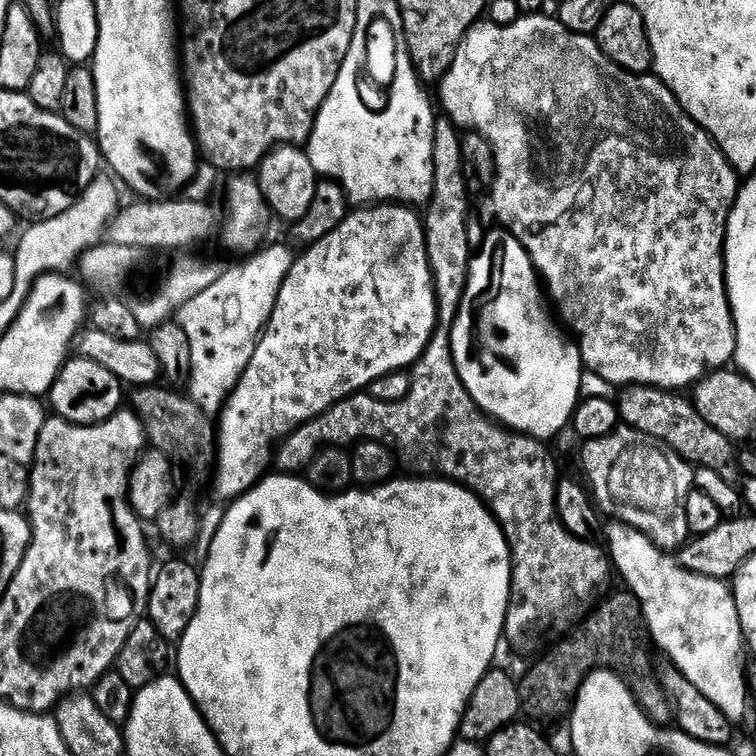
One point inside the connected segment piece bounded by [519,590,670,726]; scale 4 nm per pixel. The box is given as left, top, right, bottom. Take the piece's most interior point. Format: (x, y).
(609, 637)

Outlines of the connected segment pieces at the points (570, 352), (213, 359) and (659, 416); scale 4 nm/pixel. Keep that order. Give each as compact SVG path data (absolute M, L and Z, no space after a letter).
M508 234L505 237L499 245L499 249L504 251L504 261L494 264L494 274L500 277L500 296L496 296L496 304L484 312L484 320L479 321L480 332L477 338L480 339L480 360L468 368L468 380L472 380L472 384L467 390L474 398L504 396L504 427L548 442L551 436L558 435L563 428L567 429L576 414L576 406L582 399L580 379L586 376L584 361L580 358L579 347L558 323L546 299L542 277L532 265L530 254L515 236Z
M274 244L272 246L267 245L262 249L259 249L254 255L251 255L244 264L240 266L234 266L230 269L226 268L215 280L213 286L208 286L206 290L202 290L202 293L195 295L190 301L183 304L177 311L176 322L182 326L183 330L186 331L186 338L189 339L190 343L190 354L191 354L191 374L186 382L188 387L188 396L199 406L203 415L210 416L210 414L217 415L223 407L226 405L228 398L232 395L233 389L236 388L242 374L245 372L246 366L249 365L250 358L253 357L254 350L257 348L257 342L263 335L264 329L268 325L268 321L272 319L273 310L276 308L277 296L280 293L282 282L288 276L289 271L295 264L295 251L291 251L284 244Z
M641 384L625 387L621 396L618 396L618 407L621 421L631 428L636 428L641 434L651 436L663 442L673 452L684 457L689 464L702 468L709 468L715 472L727 473L728 463L733 463L732 440L710 426L698 414L696 405L691 399L682 397L672 390L651 388Z

